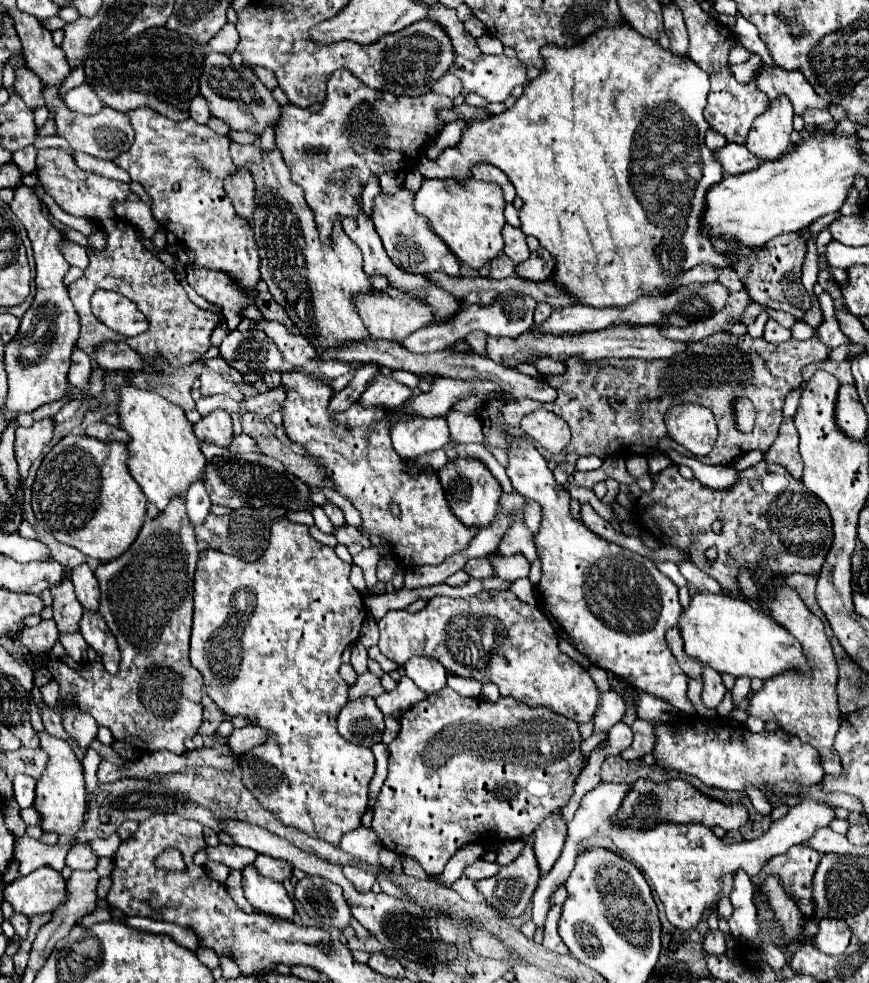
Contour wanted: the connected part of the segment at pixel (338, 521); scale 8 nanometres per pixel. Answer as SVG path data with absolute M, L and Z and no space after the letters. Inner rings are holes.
M325 502L325 504L323 504L323 510L325 510L325 514L329 516L329 520L333 522L333 526L343 526L343 524L345 524L345 520L343 520L343 512L341 512L335 504Z

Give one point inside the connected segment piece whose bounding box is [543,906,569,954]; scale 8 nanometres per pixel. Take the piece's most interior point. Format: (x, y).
(552, 941)

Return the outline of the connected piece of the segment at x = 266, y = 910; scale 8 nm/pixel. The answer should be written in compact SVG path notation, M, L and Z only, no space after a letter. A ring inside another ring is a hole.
M247 866L243 872L243 890L245 898L251 906L267 916L277 920L291 920L295 918L295 904L289 898L285 886L277 880L263 878L253 866Z

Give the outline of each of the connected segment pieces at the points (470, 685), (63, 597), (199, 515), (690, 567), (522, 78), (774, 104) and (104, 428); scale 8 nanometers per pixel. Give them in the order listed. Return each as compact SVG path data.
M447 676L447 686L453 688L457 694L461 696L479 696L481 692L481 682L479 680L471 680L471 678L459 678L459 676Z
M63 580L63 584L55 584L51 588L53 596L53 620L57 622L59 632L77 632L79 618L83 614L83 606L79 604L71 580Z
M203 482L191 484L191 490L187 490L187 512L191 522L201 524L209 514L209 508L211 508L211 500L209 494L205 492Z
M693 562L681 564L679 570L681 570L681 574L685 576L685 580L687 580L691 586L695 586L695 588L699 588L699 590L705 588L707 592L721 592L721 584L715 582L715 578L711 578L711 576L705 574L703 570L699 570L699 566L695 566Z
M455 54L451 70L447 70L447 72L457 76L467 92L475 92L489 102L503 102L505 98L509 98L509 94L515 86L527 84L527 72L525 72L523 64L517 58L507 58L505 54L499 54L499 56L481 54L479 60L467 60L467 58Z
M787 96L771 100L767 112L753 120L747 136L747 148L761 160L777 160L791 148L793 132L793 108Z
M95 422L91 424L87 430L85 430L87 436L91 438L97 438L97 440L103 440L103 442L129 442L127 438L127 432L117 428L117 426L109 426L105 422Z

